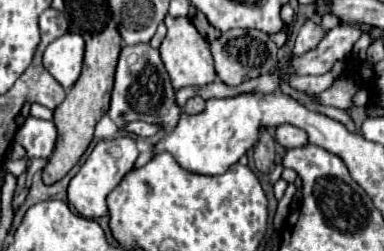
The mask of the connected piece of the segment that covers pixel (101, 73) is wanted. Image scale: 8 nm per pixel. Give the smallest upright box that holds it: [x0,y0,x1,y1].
[43,26,123,184]

